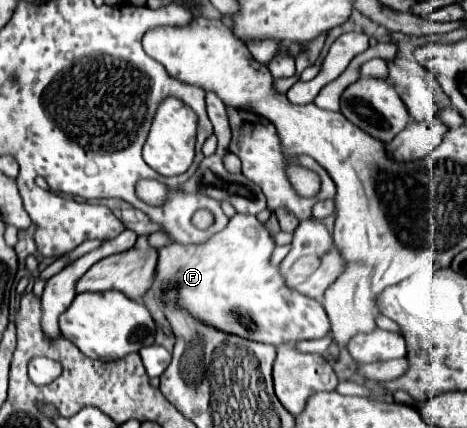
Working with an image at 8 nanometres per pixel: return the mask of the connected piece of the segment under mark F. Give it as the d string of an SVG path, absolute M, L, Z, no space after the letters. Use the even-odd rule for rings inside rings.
M234 215L226 229L212 235L204 245L170 243L158 253L156 287L158 293L172 283L176 295L174 307L198 317L196 321L212 325L224 333L268 345L288 341L320 339L330 331L324 307L302 293L286 287L278 267L270 265L274 239L254 215Z

